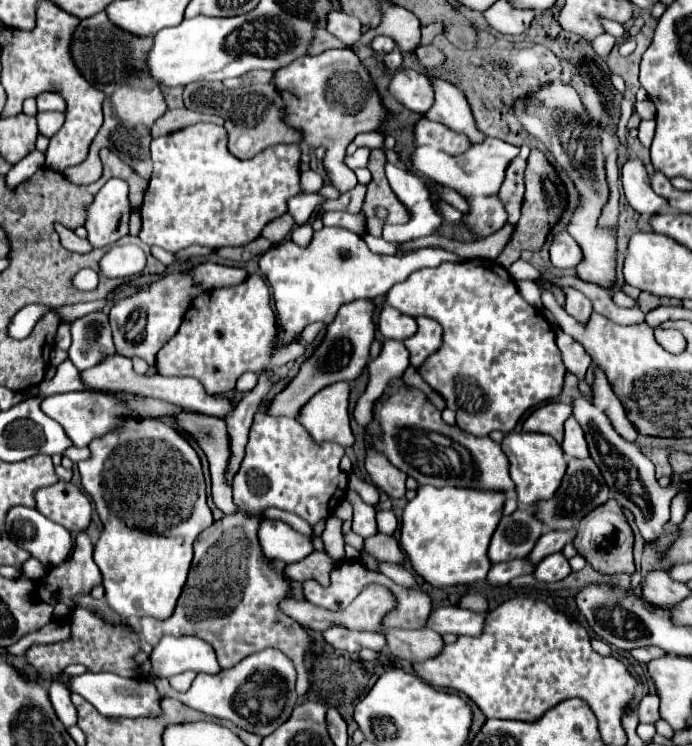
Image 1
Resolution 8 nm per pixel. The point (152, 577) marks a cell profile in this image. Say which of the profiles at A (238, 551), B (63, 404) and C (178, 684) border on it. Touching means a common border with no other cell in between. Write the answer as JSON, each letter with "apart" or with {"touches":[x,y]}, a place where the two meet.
{"A":{"touches":[184,583]},"B":{"touches":[112,429]},"C":"apart"}

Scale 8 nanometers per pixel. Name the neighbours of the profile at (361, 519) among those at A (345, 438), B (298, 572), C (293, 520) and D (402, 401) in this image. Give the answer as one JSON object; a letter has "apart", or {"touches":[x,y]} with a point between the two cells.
{"A":"apart","B":"apart","C":"apart","D":"apart"}

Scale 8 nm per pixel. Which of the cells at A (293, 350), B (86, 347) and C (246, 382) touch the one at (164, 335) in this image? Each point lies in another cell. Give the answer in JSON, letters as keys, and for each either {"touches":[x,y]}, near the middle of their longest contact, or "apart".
{"A":{"touches":[189,307]},"B":{"touches":[111,333]},"C":"apart"}

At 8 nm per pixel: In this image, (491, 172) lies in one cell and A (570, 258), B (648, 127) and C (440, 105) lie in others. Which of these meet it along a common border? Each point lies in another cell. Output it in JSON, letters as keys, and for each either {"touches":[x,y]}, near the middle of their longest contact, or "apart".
{"A":"apart","B":"apart","C":{"touches":[481,142]}}

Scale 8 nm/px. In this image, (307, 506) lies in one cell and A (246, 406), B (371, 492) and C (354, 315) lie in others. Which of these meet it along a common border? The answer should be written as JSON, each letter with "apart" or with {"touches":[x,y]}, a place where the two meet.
{"A":{"touches":[245,448]},"B":{"touches":[347,482]},"C":{"touches":[282,416]}}

